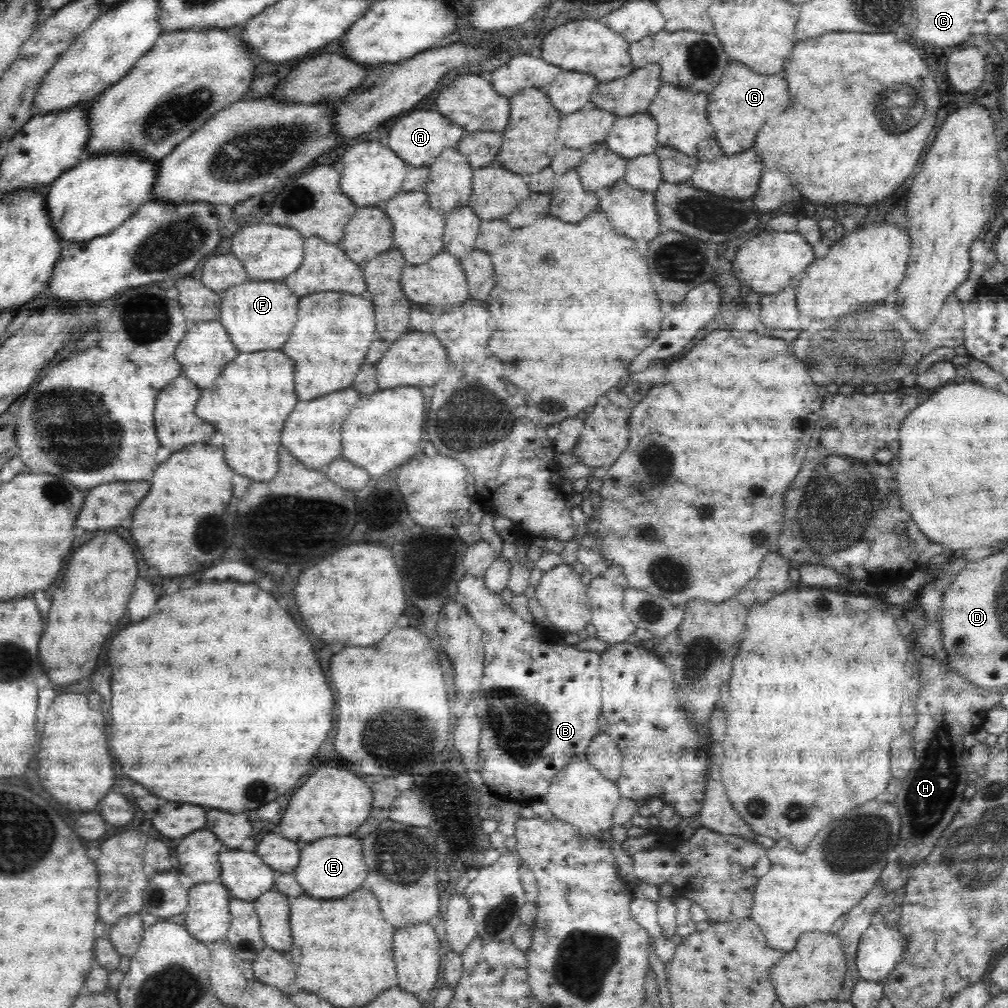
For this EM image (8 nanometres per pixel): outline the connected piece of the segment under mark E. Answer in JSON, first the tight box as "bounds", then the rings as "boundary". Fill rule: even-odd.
{"bounds":[293,836,368,899],"boundary":[[[330,836],[324,840],[316,840],[302,850],[299,866],[293,874],[305,894],[310,897],[340,899],[344,894],[362,889],[368,876],[362,840],[352,836]]]}

